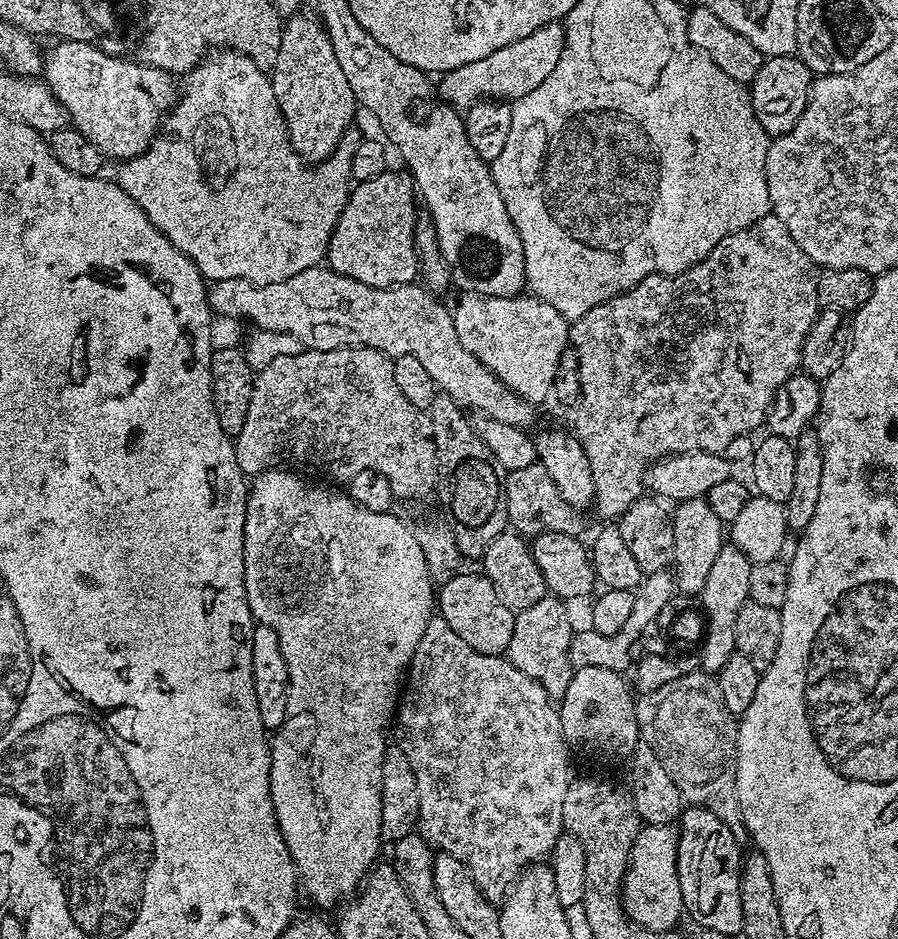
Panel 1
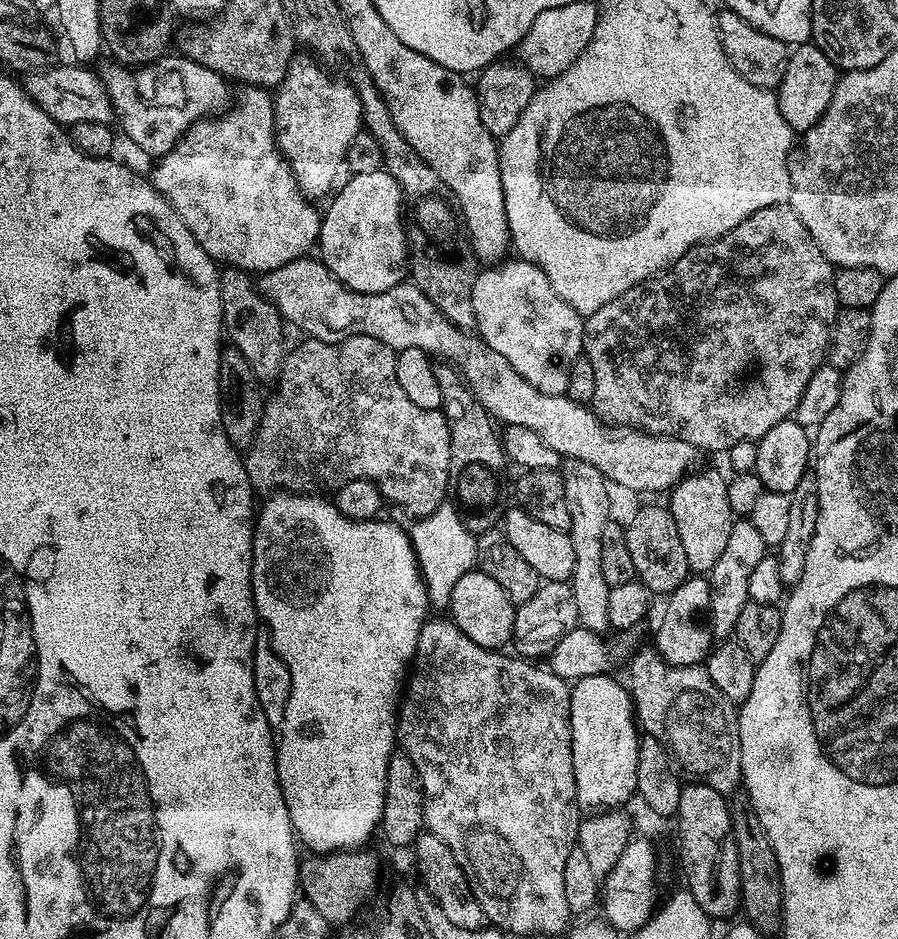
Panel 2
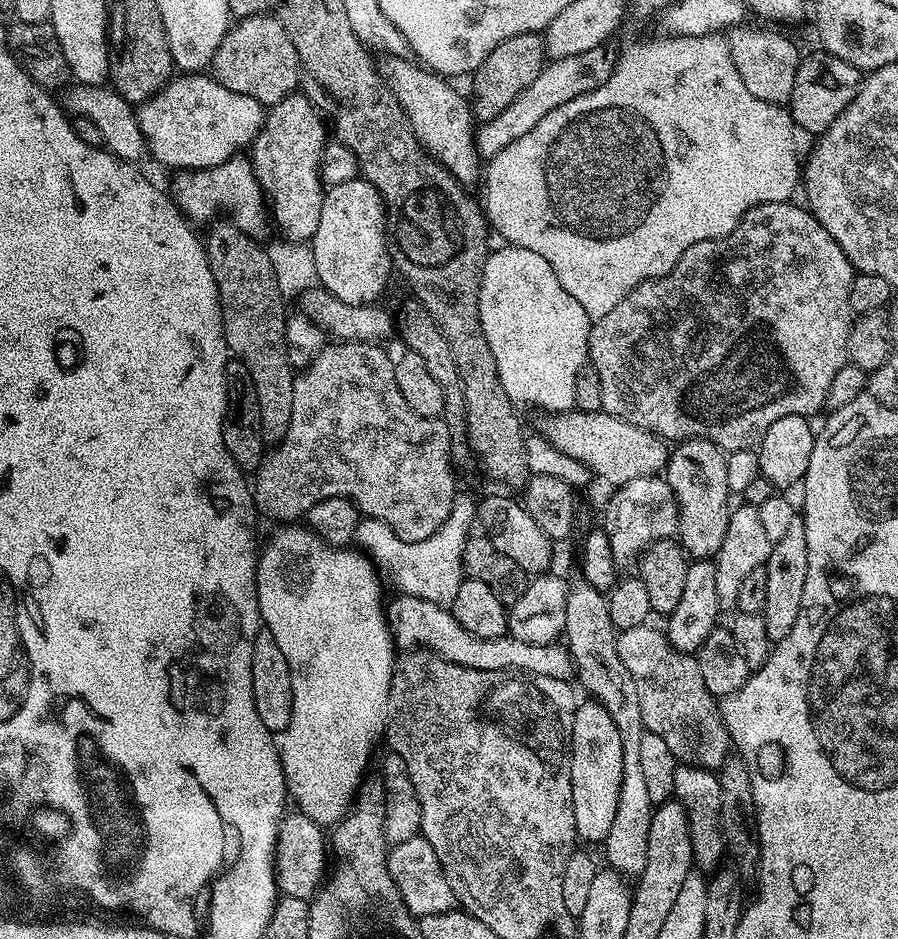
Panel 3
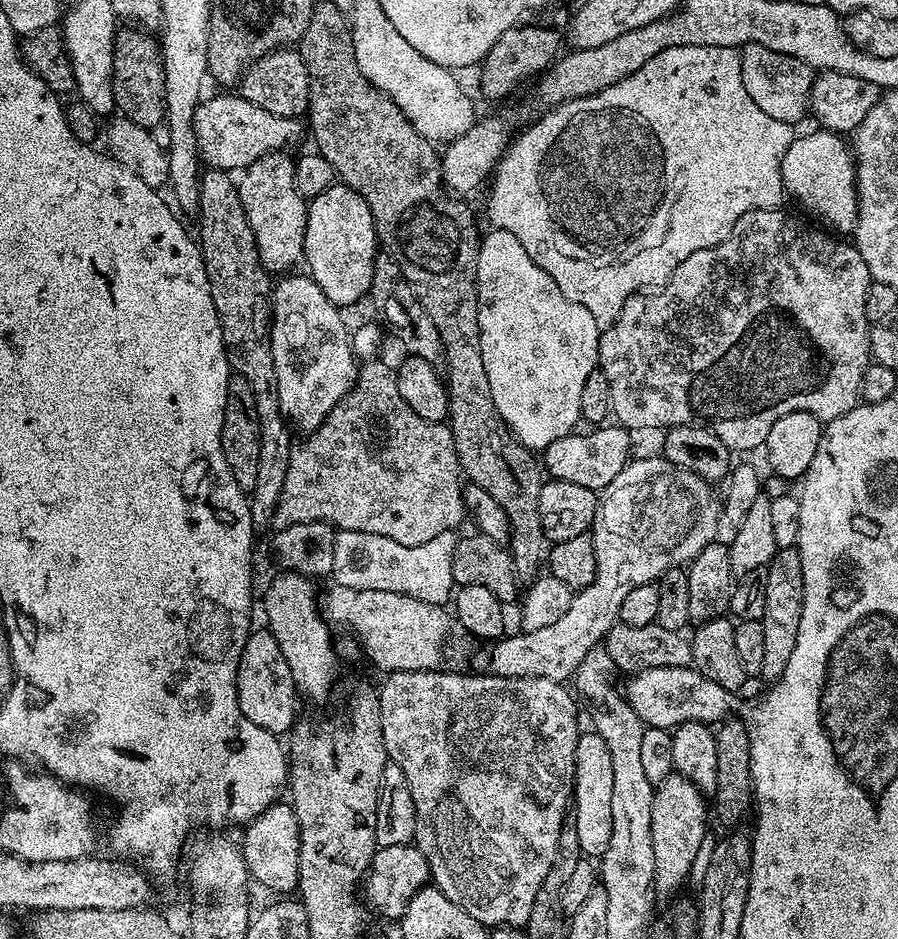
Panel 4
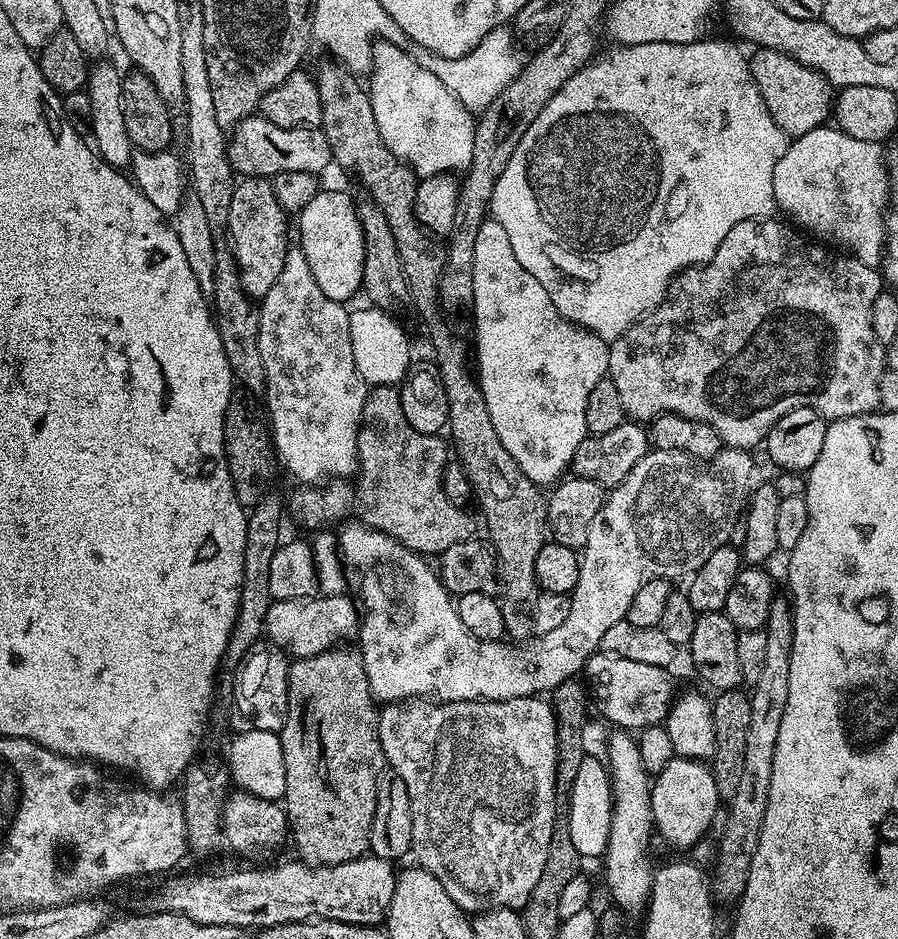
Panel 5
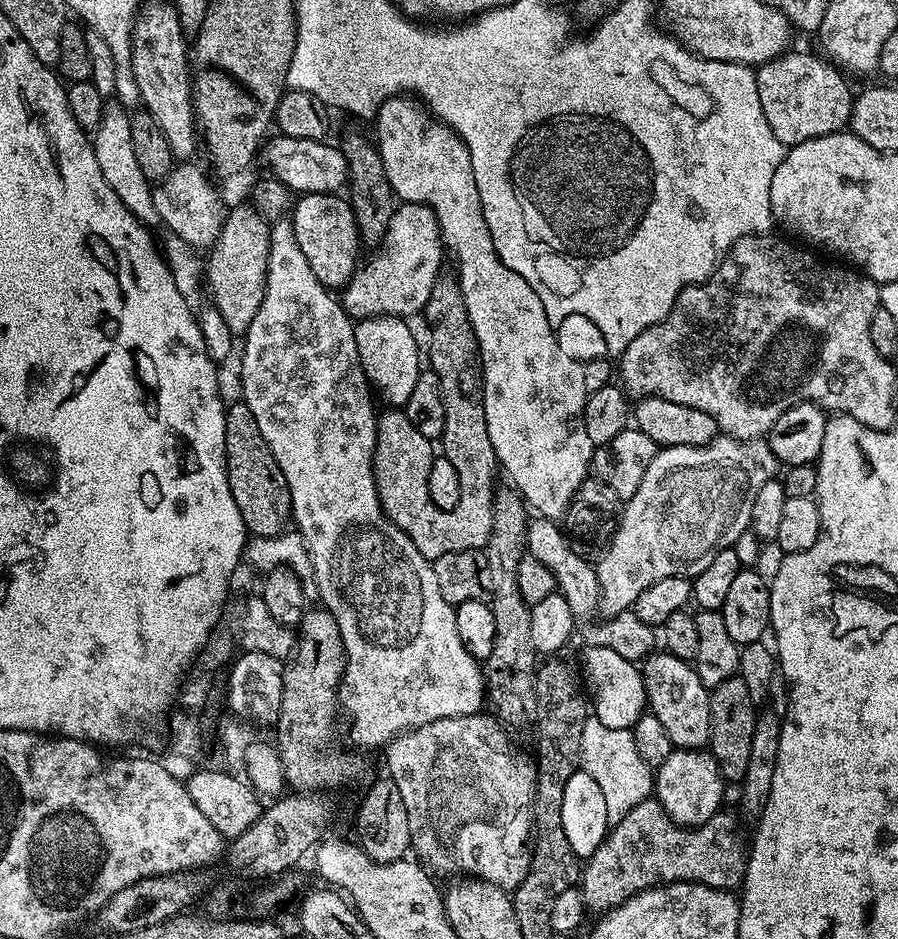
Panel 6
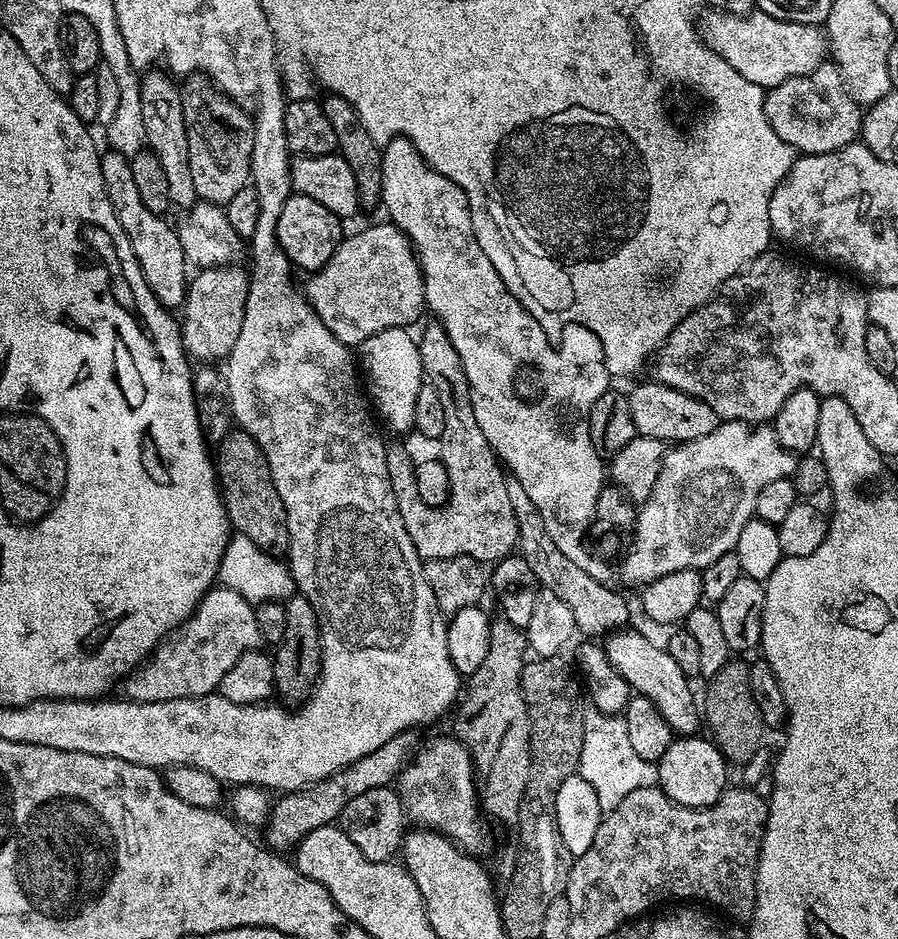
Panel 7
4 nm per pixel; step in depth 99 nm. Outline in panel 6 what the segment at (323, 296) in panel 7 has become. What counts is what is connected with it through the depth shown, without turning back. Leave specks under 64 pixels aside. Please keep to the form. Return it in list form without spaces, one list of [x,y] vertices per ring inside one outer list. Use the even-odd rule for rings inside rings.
[[[401,203],[390,218],[390,226],[375,249],[376,252],[368,261],[363,261],[356,272],[348,279],[342,292],[342,303],[345,312],[353,321],[359,322],[371,316],[399,316],[412,318],[412,315],[423,313],[426,302],[430,298],[430,290],[434,290],[434,282],[440,275],[444,264],[444,244],[440,241],[440,224],[436,221],[437,213],[425,204]]]

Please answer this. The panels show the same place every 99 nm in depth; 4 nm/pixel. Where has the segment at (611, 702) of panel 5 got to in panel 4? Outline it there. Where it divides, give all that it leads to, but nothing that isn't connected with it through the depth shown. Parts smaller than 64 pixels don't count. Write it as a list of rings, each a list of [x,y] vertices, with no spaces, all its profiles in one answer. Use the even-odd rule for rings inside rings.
[[[694,666],[641,668],[631,677],[626,687],[626,695],[634,714],[642,718],[649,728],[677,728],[691,720],[700,720],[703,724],[716,726],[729,715],[732,708],[733,693],[722,686],[712,684]]]

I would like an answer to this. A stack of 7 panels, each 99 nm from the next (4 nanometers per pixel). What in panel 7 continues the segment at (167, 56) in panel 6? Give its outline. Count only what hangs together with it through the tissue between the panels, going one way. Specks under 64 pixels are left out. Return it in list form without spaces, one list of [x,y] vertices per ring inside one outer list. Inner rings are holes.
[[[148,70],[143,73],[140,82],[142,94],[142,118],[146,121],[146,144],[162,162],[162,170],[166,173],[166,183],[170,185],[168,203],[187,210],[197,203],[194,190],[194,178],[190,174],[190,154],[186,142],[186,118],[182,110],[182,88],[171,75],[160,70]]]

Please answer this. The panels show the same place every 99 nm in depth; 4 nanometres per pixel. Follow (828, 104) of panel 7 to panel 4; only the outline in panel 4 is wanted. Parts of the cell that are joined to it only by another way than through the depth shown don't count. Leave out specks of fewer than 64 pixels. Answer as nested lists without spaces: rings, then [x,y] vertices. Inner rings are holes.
[[[746,44],[739,49],[742,66],[742,82],[746,86],[746,94],[770,118],[778,118],[778,122],[786,122],[793,126],[809,111],[812,95],[814,69],[806,66],[806,62],[798,62],[798,58],[790,58],[790,54],[778,54],[778,50],[770,50],[766,46]]]

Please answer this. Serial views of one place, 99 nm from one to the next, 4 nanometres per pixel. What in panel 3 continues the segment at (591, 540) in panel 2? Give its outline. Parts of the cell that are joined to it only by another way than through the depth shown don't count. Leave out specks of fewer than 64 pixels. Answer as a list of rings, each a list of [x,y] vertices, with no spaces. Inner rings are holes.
[[[583,578],[573,579],[568,585],[567,606],[566,606],[566,626],[565,641],[566,647],[572,657],[572,663],[575,666],[574,676],[578,681],[579,687],[589,692],[591,699],[595,703],[601,704],[614,718],[614,726],[618,730],[618,738],[622,738],[622,790],[618,790],[618,810],[614,813],[614,823],[610,826],[610,834],[605,838],[602,851],[608,855],[607,867],[611,871],[620,873],[625,878],[639,877],[640,871],[646,866],[646,842],[650,838],[650,818],[654,811],[654,805],[650,802],[650,793],[646,787],[646,781],[642,775],[642,765],[640,765],[640,740],[646,730],[642,722],[642,706],[638,698],[638,686],[626,670],[621,658],[617,652],[616,637],[617,629],[610,622],[607,597],[596,588],[590,586]]]

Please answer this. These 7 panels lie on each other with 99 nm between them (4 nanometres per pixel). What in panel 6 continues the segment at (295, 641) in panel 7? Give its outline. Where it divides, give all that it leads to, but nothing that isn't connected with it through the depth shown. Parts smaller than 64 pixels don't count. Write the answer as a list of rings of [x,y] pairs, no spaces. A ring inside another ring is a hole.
[[[315,607],[305,611],[298,625],[296,644],[283,661],[282,710],[274,725],[287,787],[302,792],[348,788],[368,772],[368,764],[359,751],[343,752],[332,741],[336,736],[340,678],[344,674],[344,643],[336,619],[327,608]]]

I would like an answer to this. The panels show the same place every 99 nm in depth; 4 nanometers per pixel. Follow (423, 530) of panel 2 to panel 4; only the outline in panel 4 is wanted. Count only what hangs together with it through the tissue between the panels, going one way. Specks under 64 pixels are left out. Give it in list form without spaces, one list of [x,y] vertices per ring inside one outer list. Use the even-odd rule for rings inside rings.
[[[339,529],[333,540],[332,578],[335,583],[356,590],[385,590],[391,593],[402,593],[418,598],[428,604],[445,607],[454,596],[456,586],[453,578],[454,546],[458,536],[455,531],[440,534],[422,546],[403,546],[395,542],[392,536],[385,534],[369,534],[366,531]]]

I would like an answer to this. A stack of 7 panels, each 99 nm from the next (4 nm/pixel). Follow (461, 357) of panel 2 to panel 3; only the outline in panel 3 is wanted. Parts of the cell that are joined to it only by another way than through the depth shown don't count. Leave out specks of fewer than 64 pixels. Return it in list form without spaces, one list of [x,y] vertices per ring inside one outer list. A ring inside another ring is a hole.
[[[558,412],[547,417],[542,428],[542,435],[546,437],[562,454],[570,454],[570,458],[578,458],[588,469],[592,471],[593,477],[605,480],[611,486],[619,486],[630,482],[634,478],[643,476],[654,476],[665,471],[668,462],[669,445],[655,432],[648,431],[647,428],[639,428],[636,424],[631,424],[629,420],[624,420],[620,416],[613,416],[611,412]]]

